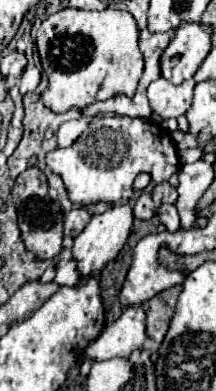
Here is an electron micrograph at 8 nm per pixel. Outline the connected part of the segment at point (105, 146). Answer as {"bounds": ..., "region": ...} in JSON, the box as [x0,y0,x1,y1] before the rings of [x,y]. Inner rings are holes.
{"bounds":[47,116,181,206],"region":[[[103,116],[95,118],[69,148],[51,150],[47,154],[47,168],[63,178],[73,204],[89,206],[97,202],[127,202],[135,196],[133,180],[141,172],[151,174],[151,182],[145,188],[145,192],[151,192],[155,184],[179,172],[181,162],[171,134],[159,124],[129,116]]]}

